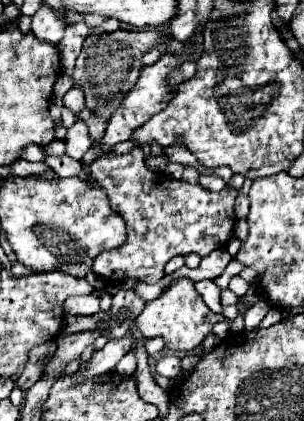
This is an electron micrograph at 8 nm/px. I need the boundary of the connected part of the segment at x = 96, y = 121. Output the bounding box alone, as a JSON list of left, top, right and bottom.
[76,106,106,142]

